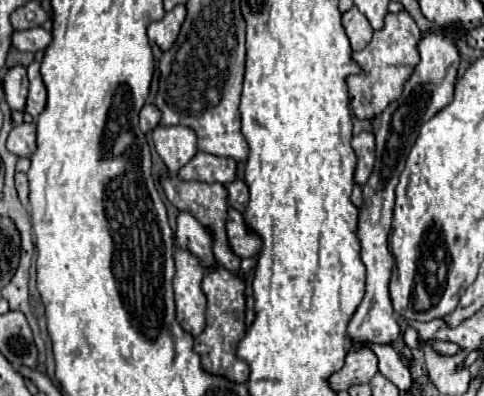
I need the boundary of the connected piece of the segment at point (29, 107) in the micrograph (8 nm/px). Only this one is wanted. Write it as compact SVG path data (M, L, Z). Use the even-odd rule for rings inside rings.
M32 62L28 66L28 80L30 80L30 92L26 100L26 112L34 118L40 116L40 112L46 108L46 86L40 76L40 64Z

